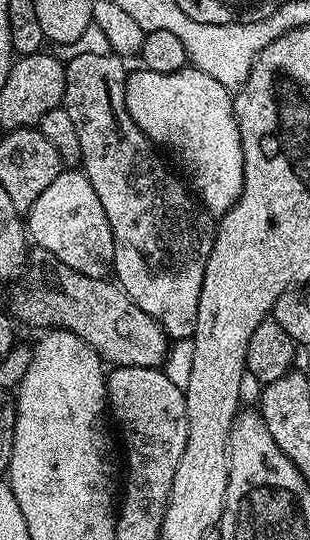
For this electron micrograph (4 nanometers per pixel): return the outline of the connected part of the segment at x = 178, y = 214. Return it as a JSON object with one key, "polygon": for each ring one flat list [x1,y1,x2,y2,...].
{"polygon":[[106,53,105,55,77,55,77,59,66,62,67,82,65,83,65,95,63,96,62,108,69,111,73,123,77,127,77,139,81,139,81,169,86,173,89,183,93,183,93,191,97,191,97,199,101,199,101,207,105,207,105,216,109,218,109,227,113,231,113,277,120,288,127,293,129,299,141,307,145,314,154,319,167,333,168,338,186,342,195,335,195,324,197,323,197,299,201,295,201,283,205,275,205,263,209,259,209,251,215,242,216,226,213,224,212,214,201,211,198,200,189,192,188,186,182,180,178,181,173,174,167,170,167,165,158,157,156,146,133,123,129,111,125,107,125,87,127,86,128,70,123,69,124,58,118,55]]}

